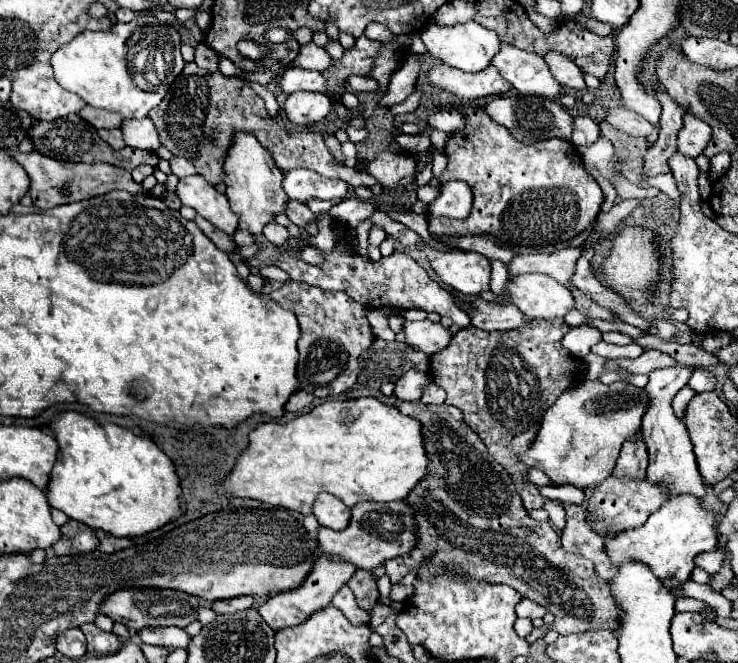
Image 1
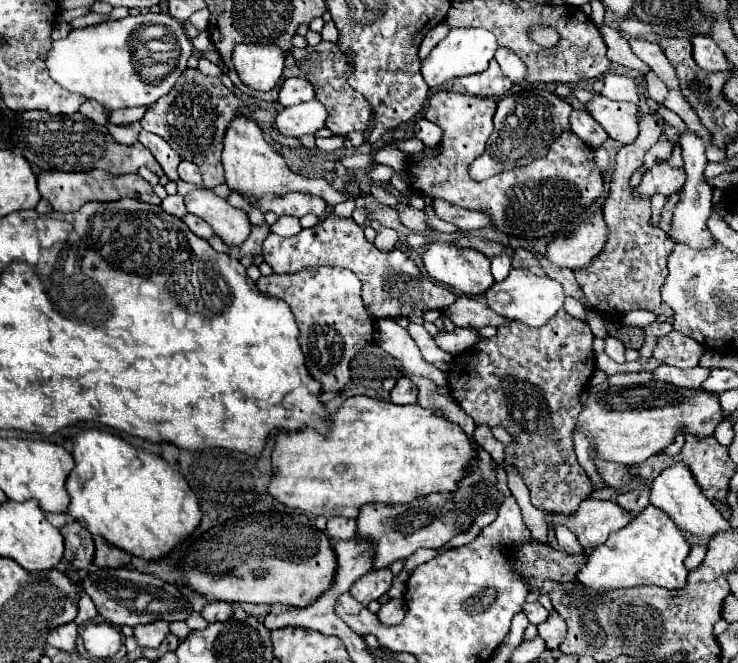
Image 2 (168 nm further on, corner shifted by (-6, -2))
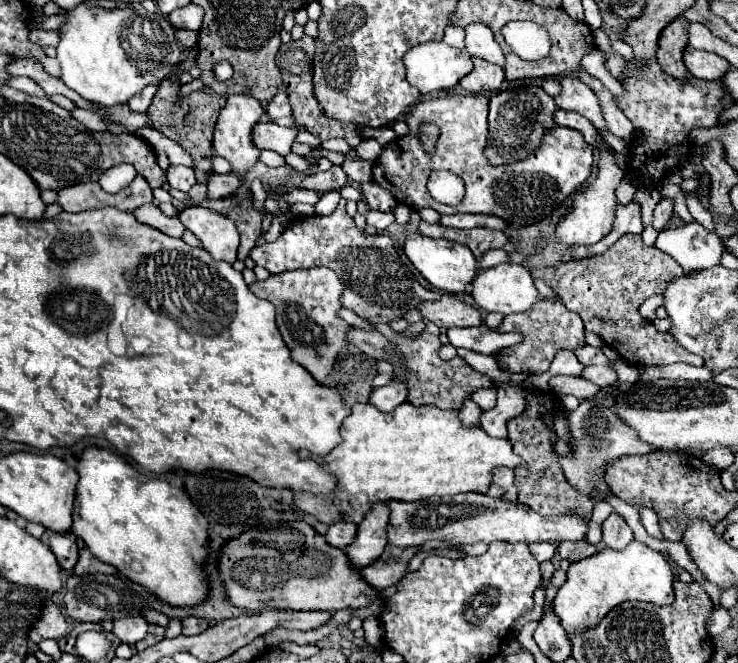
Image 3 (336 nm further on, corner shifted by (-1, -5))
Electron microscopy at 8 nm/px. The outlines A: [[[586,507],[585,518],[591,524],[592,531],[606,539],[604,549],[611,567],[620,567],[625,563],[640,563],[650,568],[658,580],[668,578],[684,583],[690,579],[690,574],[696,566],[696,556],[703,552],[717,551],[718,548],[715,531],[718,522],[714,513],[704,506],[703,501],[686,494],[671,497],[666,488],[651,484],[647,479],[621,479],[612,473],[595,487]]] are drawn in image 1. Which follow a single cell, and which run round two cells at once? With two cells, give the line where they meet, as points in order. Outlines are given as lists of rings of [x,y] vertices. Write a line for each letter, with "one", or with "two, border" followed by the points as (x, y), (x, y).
A: two, border (671, 497), (637, 527), (624, 529), (606, 540)

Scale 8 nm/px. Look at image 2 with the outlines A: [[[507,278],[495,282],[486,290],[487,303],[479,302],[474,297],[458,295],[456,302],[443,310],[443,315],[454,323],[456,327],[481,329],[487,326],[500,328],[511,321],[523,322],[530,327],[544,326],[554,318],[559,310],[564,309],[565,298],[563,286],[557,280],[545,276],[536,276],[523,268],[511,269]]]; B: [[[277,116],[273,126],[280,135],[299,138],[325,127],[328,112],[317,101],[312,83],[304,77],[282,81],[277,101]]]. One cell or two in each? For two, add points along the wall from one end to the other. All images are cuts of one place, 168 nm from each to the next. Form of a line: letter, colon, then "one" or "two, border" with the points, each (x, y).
A: two, border (487, 302), (492, 309), (511, 320)
B: two, border (315, 97), (296, 103), (278, 108)

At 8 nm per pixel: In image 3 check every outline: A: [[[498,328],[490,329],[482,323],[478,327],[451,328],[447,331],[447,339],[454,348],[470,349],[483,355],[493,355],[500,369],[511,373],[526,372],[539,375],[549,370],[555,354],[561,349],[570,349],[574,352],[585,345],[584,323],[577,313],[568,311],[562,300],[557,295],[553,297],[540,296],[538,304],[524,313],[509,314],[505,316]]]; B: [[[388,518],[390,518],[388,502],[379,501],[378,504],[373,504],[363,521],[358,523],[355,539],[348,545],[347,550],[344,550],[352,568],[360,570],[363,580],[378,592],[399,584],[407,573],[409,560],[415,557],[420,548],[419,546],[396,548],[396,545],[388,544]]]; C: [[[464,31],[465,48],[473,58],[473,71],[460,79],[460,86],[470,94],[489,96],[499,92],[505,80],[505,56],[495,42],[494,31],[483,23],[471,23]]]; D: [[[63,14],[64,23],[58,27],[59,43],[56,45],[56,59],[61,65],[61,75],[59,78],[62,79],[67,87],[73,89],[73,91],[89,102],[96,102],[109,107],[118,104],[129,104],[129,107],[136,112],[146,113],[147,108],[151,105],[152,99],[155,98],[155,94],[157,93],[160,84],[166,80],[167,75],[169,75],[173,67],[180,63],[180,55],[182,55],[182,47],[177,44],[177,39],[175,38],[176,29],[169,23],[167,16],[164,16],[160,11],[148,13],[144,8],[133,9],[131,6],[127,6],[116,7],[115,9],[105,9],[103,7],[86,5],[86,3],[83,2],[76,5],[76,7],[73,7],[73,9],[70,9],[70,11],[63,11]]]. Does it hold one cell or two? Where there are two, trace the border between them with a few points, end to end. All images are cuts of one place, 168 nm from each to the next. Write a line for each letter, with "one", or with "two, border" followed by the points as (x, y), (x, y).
A: two, border (497, 329), (518, 331), (523, 337), (516, 344), (500, 348), (493, 355)
B: two, border (388, 544), (374, 560), (360, 570)
C: two, border (473, 58), (478, 56), (502, 66)
D: two, border (160, 83), (158, 81), (148, 83), (128, 103)

